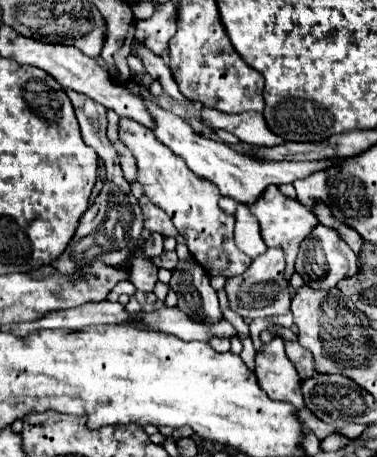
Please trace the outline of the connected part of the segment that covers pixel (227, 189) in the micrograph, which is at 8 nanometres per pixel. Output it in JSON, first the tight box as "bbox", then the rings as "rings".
{"bbox":[146,100,342,204],"rings":[[[146,100],[146,106],[156,122],[156,128],[154,128],[154,134],[160,142],[164,142],[174,154],[182,156],[188,164],[188,168],[200,176],[200,178],[206,178],[208,182],[214,182],[220,190],[222,196],[230,196],[234,198],[236,202],[242,202],[242,204],[254,204],[262,192],[276,184],[286,184],[286,182],[294,182],[298,178],[306,178],[310,176],[312,172],[318,172],[318,170],[328,170],[328,168],[334,168],[334,166],[340,166],[342,162],[340,160],[318,160],[318,162],[260,162],[260,160],[254,160],[250,158],[248,154],[240,154],[236,152],[232,146],[220,142],[220,140],[208,140],[208,138],[202,138],[198,134],[192,132],[190,124],[186,124],[182,118],[174,116],[172,112],[168,110],[162,110],[160,106],[152,104]]]}

